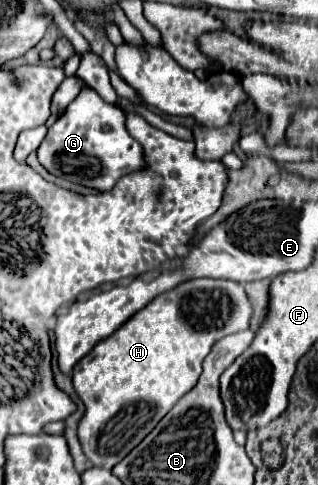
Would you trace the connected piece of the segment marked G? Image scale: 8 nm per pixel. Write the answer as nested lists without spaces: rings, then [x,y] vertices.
[[[85,86],[49,128],[45,140],[37,148],[37,160],[59,178],[99,192],[111,190],[121,176],[145,168],[143,146],[131,138],[125,120],[125,112],[119,106],[107,104],[95,90]]]

